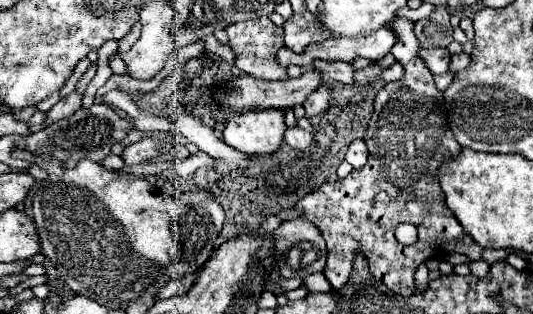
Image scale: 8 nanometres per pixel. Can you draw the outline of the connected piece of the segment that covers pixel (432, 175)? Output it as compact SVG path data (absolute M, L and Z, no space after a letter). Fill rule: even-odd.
M395 17L387 27L397 37L391 53L405 67L405 75L399 81L387 83L375 97L375 113L363 137L369 147L369 161L363 169L351 171L333 185L323 183L323 187L305 195L297 207L305 211L305 219L319 225L321 235L327 241L327 265L323 275L335 291L341 291L349 281L351 257L355 251L361 251L377 281L397 295L409 297L415 291L415 269L427 259L461 253L471 261L497 263L503 261L509 251L479 247L463 231L453 211L447 209L445 195L437 181L437 169L445 157L457 155L461 145L447 123L443 93L435 87L433 73L419 57L421 45L413 33L413 21ZM401 223L417 227L419 241L415 245L405 247L395 239L395 227Z

